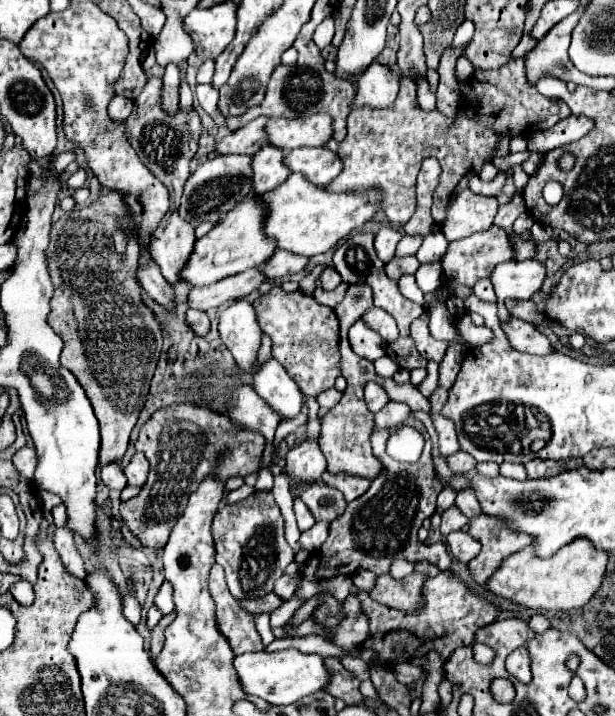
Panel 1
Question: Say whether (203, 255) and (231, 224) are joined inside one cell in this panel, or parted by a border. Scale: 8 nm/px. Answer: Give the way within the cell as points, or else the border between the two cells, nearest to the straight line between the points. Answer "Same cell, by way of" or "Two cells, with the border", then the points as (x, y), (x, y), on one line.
Same cell, by way of (217, 243)

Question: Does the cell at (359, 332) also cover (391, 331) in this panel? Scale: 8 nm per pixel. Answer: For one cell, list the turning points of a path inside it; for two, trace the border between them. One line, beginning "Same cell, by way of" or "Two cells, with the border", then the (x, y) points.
Two cells, with the border (363, 318), (365, 319), (365, 322), (372, 329), (374, 329), (374, 331), (377, 331), (382, 336), (382, 339), (387, 344)

